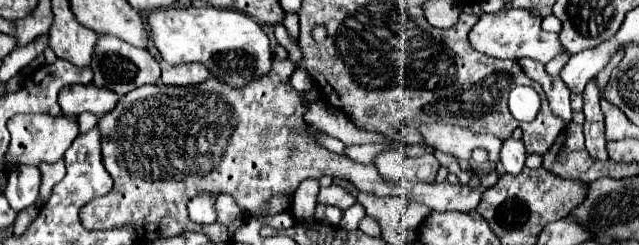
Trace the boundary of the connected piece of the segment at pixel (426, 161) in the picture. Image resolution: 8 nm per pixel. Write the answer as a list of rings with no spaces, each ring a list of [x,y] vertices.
[[[400,150],[384,152],[376,158],[376,168],[388,182],[414,180],[414,182],[434,182],[440,168],[434,154],[424,154],[420,158],[410,158]]]

